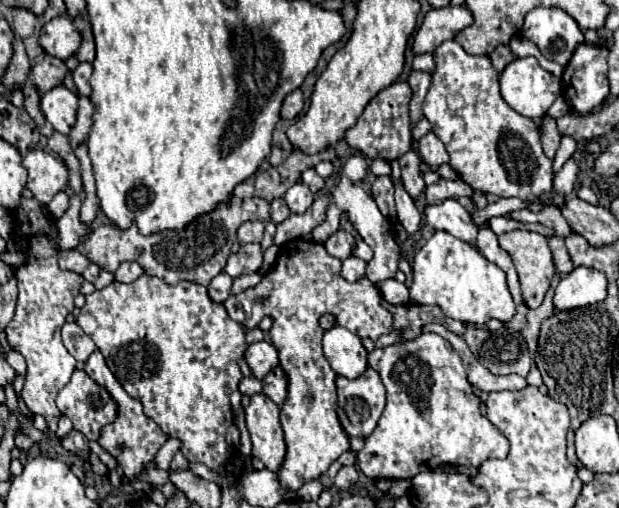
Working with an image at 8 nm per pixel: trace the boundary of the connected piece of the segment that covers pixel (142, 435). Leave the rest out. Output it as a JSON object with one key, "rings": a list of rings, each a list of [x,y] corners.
{"rings":[[[100,350],[92,352],[92,356],[90,356],[88,362],[84,364],[84,372],[86,372],[96,384],[100,384],[102,388],[108,390],[108,394],[112,396],[112,400],[114,400],[114,404],[116,404],[116,408],[118,408],[116,420],[114,420],[112,424],[106,424],[106,428],[102,428],[98,444],[118,460],[118,464],[120,464],[122,470],[124,470],[124,476],[134,478],[134,476],[138,476],[138,474],[144,470],[144,466],[146,466],[148,462],[154,460],[154,456],[156,456],[156,452],[160,450],[160,446],[168,440],[168,434],[162,432],[160,426],[158,426],[154,420],[150,420],[150,418],[142,412],[142,402],[140,402],[140,400],[134,400],[132,396],[126,394],[126,390],[122,388],[122,384],[114,378],[114,374],[110,372],[110,368],[106,366],[104,356],[100,354]]]}

